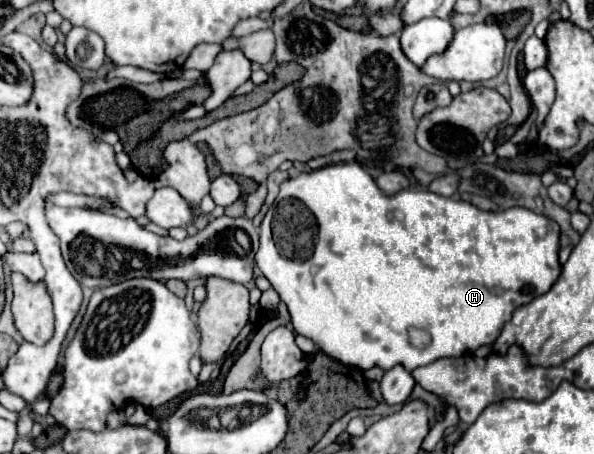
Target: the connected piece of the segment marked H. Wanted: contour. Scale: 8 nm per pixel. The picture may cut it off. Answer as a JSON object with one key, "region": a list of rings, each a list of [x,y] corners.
{"region":[[[333,164],[325,166],[319,170],[313,170],[309,174],[299,174],[297,178],[291,178],[281,184],[279,196],[291,196],[301,200],[311,214],[317,218],[317,242],[313,246],[313,254],[307,260],[289,260],[283,258],[277,252],[277,246],[273,242],[271,234],[271,214],[265,216],[261,224],[261,248],[257,252],[257,266],[265,274],[265,278],[271,282],[271,286],[279,292],[281,300],[287,304],[291,312],[291,324],[297,334],[311,338],[327,356],[333,356],[335,360],[341,360],[343,364],[357,366],[361,370],[369,370],[373,366],[379,366],[381,370],[389,370],[395,364],[403,364],[407,370],[415,370],[419,366],[431,364],[433,360],[439,358],[453,358],[453,356],[463,356],[469,352],[475,352],[483,344],[493,344],[495,338],[499,336],[503,324],[513,316],[513,310],[533,302],[537,296],[549,292],[553,284],[559,280],[563,266],[559,262],[559,226],[551,222],[543,214],[535,214],[533,210],[527,208],[509,208],[503,212],[483,212],[471,202],[463,200],[453,200],[453,198],[443,198],[427,190],[401,190],[395,196],[385,196],[375,180],[357,164]]]}

